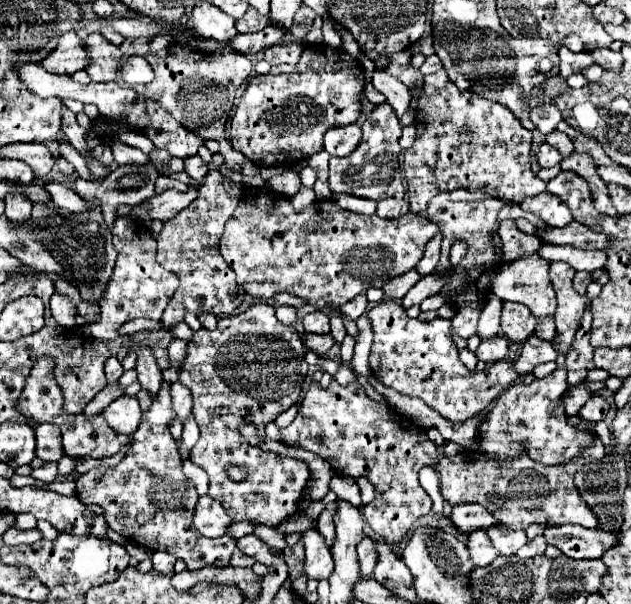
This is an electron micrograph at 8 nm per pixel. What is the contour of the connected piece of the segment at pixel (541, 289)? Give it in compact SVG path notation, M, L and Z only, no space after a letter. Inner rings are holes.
M539 255L521 257L513 263L501 265L501 271L497 271L497 279L493 279L493 283L489 285L489 291L495 293L503 301L509 299L509 301L517 301L517 303L527 305L537 319L553 315L555 307L557 307L555 291L553 291L551 279L549 279L549 261L541 259Z

